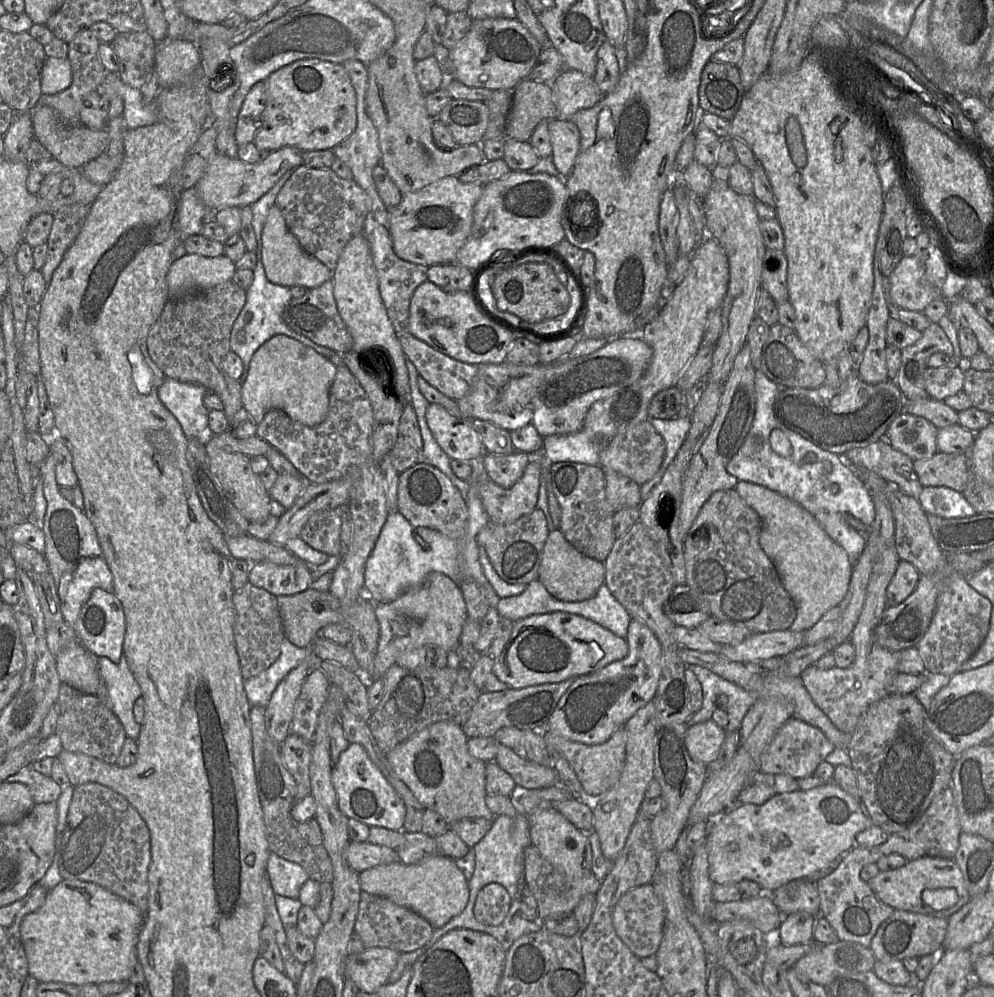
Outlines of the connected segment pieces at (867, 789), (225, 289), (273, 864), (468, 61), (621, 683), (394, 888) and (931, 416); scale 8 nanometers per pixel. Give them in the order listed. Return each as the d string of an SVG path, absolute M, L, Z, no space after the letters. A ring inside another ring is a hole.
M889 694L870 705L862 714L846 747L857 777L860 803L869 819L869 825L880 827L888 835L913 826L932 800L944 789L951 787L956 757L925 731L926 712L914 694Z
M232 280L211 289L193 292L167 301L158 320L152 326L146 340L148 354L167 378L204 386L208 392L217 394L223 402L231 430L231 421L243 407L239 381L228 377L222 369L222 361L230 350L230 336L234 322L246 303L246 291Z
M272 852L268 859L267 875L275 894L292 899L299 898L301 887L310 879L302 866Z
M486 18L472 21L469 32L449 51L454 79L465 86L513 90L529 74L541 46L518 19Z
M631 619L626 641L628 654L621 660L576 677L559 700L545 730L565 739L588 745L606 742L644 705L653 700L662 671L662 648L655 634L643 623Z
M443 854L429 856L412 865L399 861L376 866L360 873L359 882L362 891L387 898L399 906L416 912L434 929L443 927L459 915L469 899L469 882L457 867L456 860Z
M930 397L906 400L906 410L910 414L925 418L937 429L958 424L958 413L946 405L944 401Z

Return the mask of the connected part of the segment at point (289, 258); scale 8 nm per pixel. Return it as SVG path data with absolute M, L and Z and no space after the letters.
M275 204L268 212L261 238L262 262L266 277L271 283L287 287L303 286L306 289L312 289L332 278L332 271L301 247L297 238L287 227L280 209Z

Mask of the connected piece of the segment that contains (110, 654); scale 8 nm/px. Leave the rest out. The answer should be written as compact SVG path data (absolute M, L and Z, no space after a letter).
M95 588L81 608L74 624L79 642L94 656L107 657L112 662L120 662L126 632L125 614L120 600L114 592Z

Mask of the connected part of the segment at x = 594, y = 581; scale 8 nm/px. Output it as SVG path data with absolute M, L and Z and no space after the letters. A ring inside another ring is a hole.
M554 530L550 531L543 548L539 580L550 594L561 601L582 601L593 597L604 584L605 566L603 562L578 552L560 530Z

